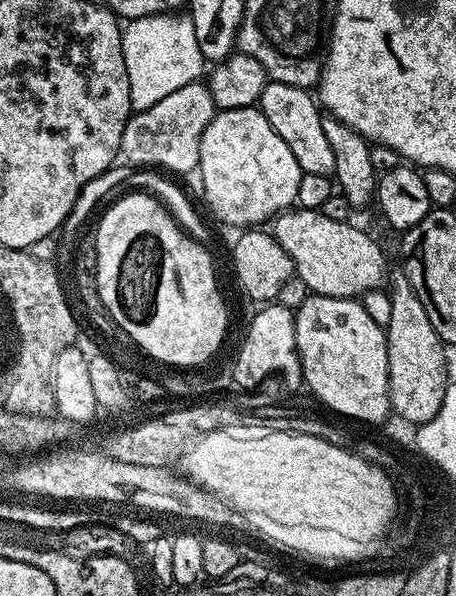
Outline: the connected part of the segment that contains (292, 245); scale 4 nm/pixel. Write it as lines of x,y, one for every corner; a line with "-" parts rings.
299,208
274,217
275,241
287,251
295,264
295,275
307,283
317,296
359,298
383,285
383,254
378,246
351,222
333,222
322,210

